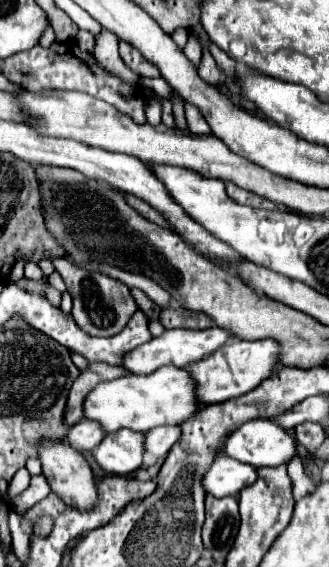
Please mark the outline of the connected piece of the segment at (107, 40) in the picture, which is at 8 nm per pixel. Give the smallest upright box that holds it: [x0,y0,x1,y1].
[94,28,138,84]

